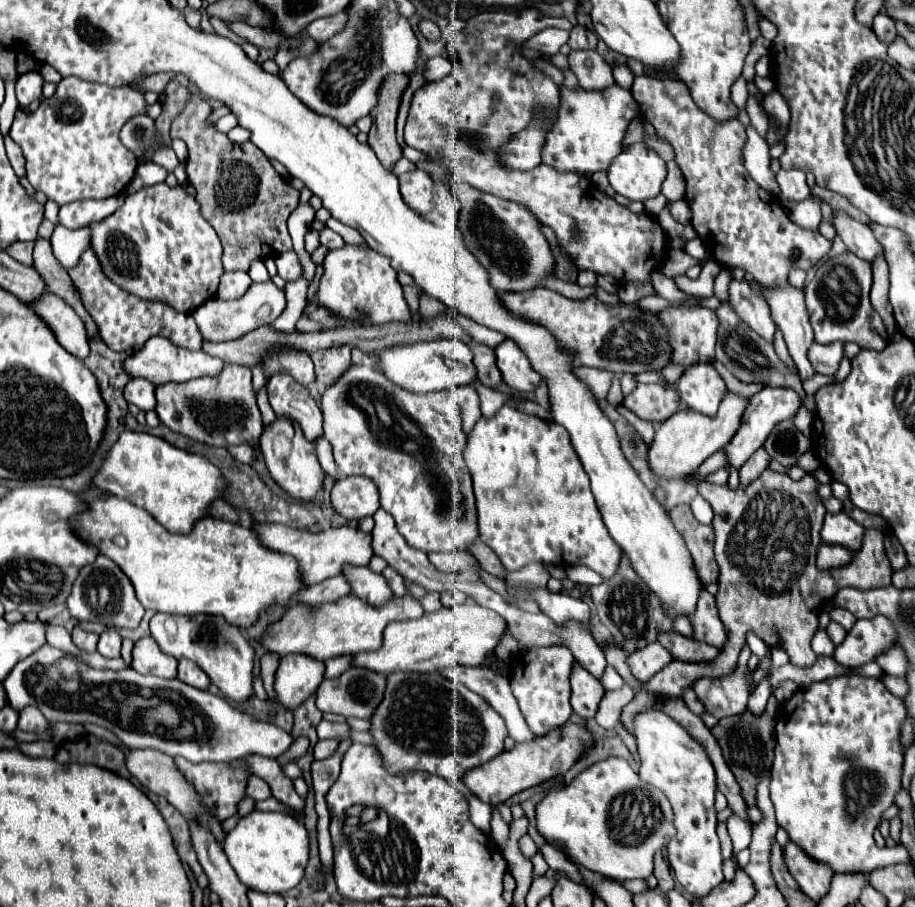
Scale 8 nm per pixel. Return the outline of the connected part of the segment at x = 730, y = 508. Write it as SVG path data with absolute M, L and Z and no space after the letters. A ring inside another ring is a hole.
M765 470L747 486L729 488L727 484L699 484L699 494L715 510L715 560L719 564L719 592L717 608L719 618L727 630L727 642L721 654L711 662L669 662L655 674L621 712L621 724L633 734L633 718L645 710L657 710L657 702L665 698L681 698L685 688L691 688L699 678L725 678L737 670L737 658L747 640L747 633L754 632L767 647L774 642L787 652L789 662L801 668L813 666L817 656L811 650L811 638L819 628L819 610L829 596L837 590L853 586L871 590L891 584L891 564L885 556L883 534L869 530L859 554L847 568L819 570L815 566L817 548L821 544L821 526L825 508L815 494L819 484L811 474L801 482L793 482L787 474Z

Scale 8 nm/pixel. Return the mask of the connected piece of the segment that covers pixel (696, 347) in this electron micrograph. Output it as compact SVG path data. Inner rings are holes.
M667 308L661 312L661 320L665 322L671 334L673 346L673 362L683 366L691 366L695 362L711 362L715 354L717 340L717 316L709 308Z

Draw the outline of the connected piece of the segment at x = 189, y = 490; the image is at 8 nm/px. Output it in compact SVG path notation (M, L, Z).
M125 430L105 454L103 466L93 476L93 486L145 508L169 532L185 534L193 522L207 516L207 506L223 496L227 484L219 468L203 456L179 450L157 436Z

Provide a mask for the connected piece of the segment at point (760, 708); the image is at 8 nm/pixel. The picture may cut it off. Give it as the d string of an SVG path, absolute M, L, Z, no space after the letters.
M761 680L761 684L757 686L757 690L749 696L749 712L753 716L761 716L765 712L765 706L767 706L769 696L771 696L769 682L767 680Z

